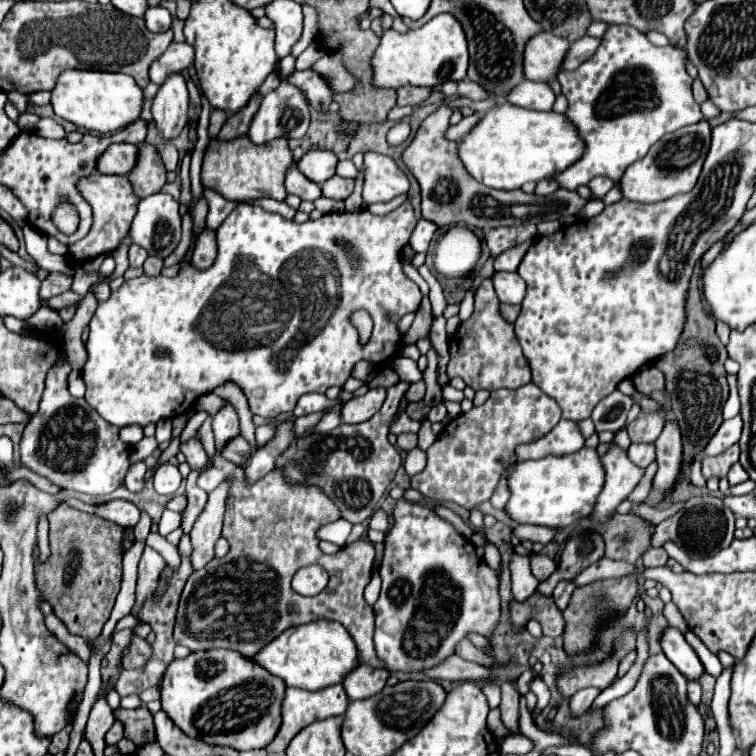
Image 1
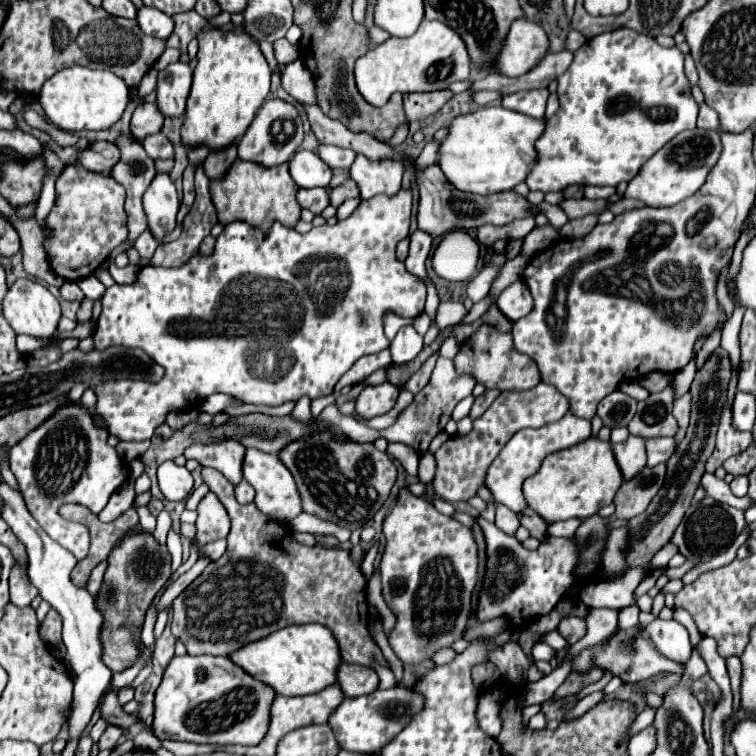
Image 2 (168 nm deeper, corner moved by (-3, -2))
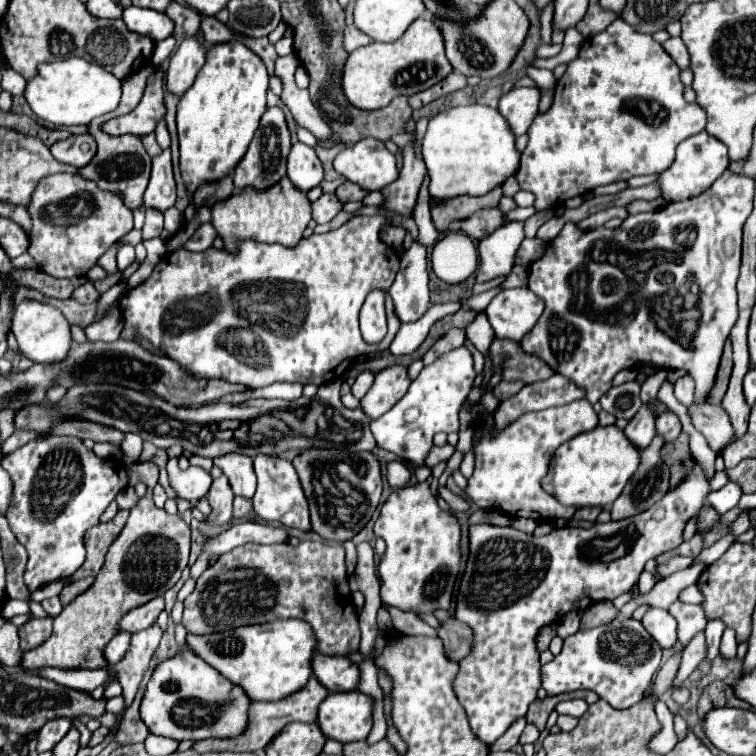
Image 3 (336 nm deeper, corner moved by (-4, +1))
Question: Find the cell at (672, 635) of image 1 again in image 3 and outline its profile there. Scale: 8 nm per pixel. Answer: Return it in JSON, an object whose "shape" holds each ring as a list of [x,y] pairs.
{"shape":[[[651,608],[643,620],[645,630],[661,644],[661,648],[673,648],[677,642],[677,620],[667,612],[659,608]]]}

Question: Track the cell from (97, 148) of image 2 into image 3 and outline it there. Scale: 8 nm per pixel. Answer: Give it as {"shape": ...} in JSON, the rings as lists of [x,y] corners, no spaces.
{"shape":[[[91,134],[69,136],[67,140],[55,142],[51,146],[51,152],[63,164],[71,164],[75,168],[83,168],[97,154],[97,142],[95,142],[95,138]]]}

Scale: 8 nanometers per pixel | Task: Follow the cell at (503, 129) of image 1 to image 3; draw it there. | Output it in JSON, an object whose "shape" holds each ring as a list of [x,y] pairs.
{"shape":[[[471,104],[471,106],[447,108],[429,120],[429,128],[423,138],[423,158],[427,164],[427,172],[431,176],[429,194],[433,198],[453,198],[453,196],[463,196],[463,194],[485,196],[493,188],[501,186],[507,178],[517,174],[521,152],[515,146],[515,134],[509,122],[501,116],[497,108]]]}

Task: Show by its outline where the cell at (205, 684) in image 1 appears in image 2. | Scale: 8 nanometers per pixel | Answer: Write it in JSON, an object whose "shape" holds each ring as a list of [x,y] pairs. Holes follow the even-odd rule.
{"shape":[[[184,655],[174,657],[168,663],[162,683],[156,689],[154,697],[154,735],[164,741],[192,741],[192,743],[216,743],[216,745],[258,745],[268,731],[270,723],[270,705],[276,693],[264,683],[256,683],[248,673],[236,667],[228,657],[212,657],[212,655]],[[212,731],[218,731],[222,739],[212,739]]]}

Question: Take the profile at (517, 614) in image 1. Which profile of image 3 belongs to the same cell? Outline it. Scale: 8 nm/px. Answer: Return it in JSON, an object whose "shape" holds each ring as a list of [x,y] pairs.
{"shape":[[[601,600],[601,602],[597,602],[597,604],[591,604],[591,606],[583,612],[581,628],[583,628],[583,630],[589,630],[589,628],[595,628],[595,626],[601,626],[601,624],[607,624],[607,622],[615,620],[617,616],[619,616],[619,612],[611,606],[611,602]]]}

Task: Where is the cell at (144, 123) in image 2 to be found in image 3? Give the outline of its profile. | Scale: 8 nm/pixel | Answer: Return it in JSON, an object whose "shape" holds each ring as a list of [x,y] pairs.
{"shape":[[[157,70],[145,88],[145,94],[139,102],[139,106],[119,118],[114,118],[103,124],[103,131],[111,136],[123,134],[137,134],[145,136],[151,134],[157,126],[157,122],[165,116],[165,104],[163,104],[163,74]]]}

